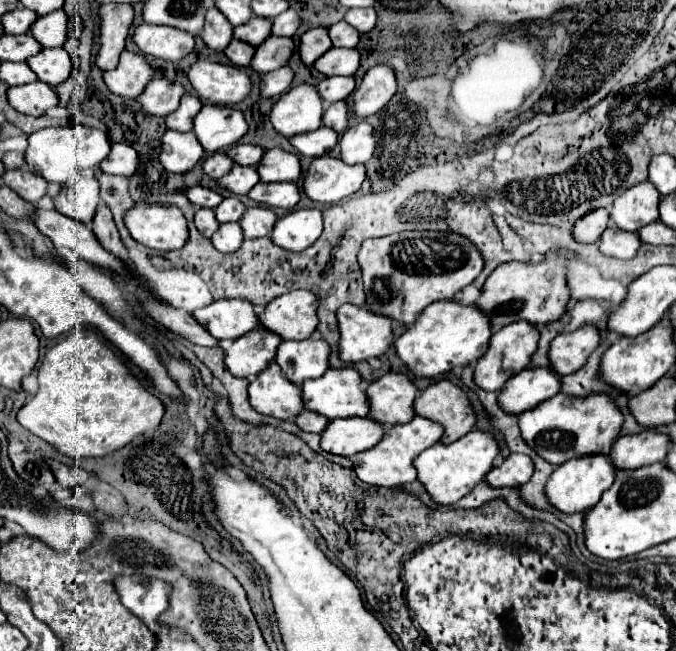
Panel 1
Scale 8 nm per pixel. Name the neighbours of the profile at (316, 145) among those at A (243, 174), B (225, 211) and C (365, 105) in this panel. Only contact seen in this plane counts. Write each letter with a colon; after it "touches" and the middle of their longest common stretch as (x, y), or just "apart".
A: apart
B: apart
C: apart

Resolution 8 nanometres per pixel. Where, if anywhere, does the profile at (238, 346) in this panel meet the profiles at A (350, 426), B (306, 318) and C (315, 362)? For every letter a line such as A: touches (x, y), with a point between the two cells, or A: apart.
A: apart
B: touches (271, 332)
C: touches (276, 350)

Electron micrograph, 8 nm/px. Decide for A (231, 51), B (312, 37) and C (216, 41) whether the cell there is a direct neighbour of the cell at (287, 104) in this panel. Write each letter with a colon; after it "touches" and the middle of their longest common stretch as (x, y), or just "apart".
A: apart
B: apart
C: apart

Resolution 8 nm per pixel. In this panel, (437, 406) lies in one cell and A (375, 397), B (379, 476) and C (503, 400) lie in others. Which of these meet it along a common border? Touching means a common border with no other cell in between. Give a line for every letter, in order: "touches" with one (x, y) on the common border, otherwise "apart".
A: touches (413, 403)
B: touches (433, 421)
C: apart

